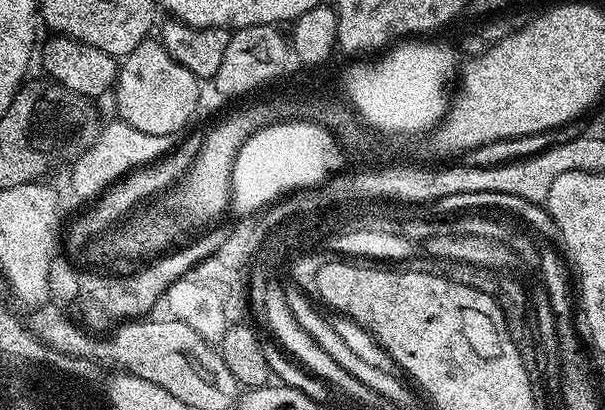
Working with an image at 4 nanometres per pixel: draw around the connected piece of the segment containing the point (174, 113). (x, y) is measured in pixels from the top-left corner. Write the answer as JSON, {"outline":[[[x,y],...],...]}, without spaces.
{"outline":[[[148,36],[122,59],[113,90],[118,117],[143,133],[175,136],[199,106],[200,79],[168,52],[158,37]]]}

